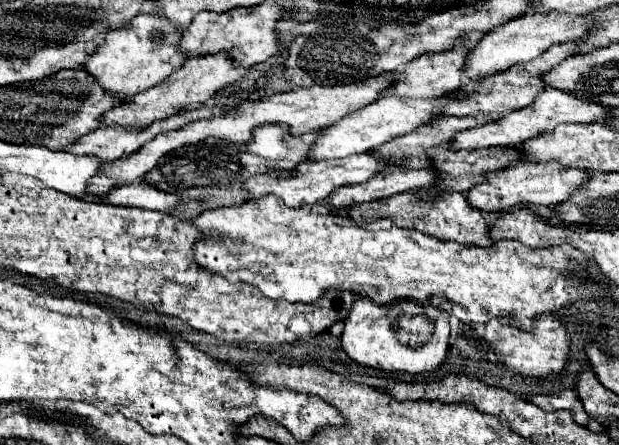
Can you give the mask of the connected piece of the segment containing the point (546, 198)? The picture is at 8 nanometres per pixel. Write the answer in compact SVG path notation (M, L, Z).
M519 163L501 169L501 173L491 173L485 183L479 183L467 191L467 203L473 209L501 213L515 205L545 205L555 207L557 203L569 199L581 183L589 179L591 173L581 169L559 167L559 163Z

